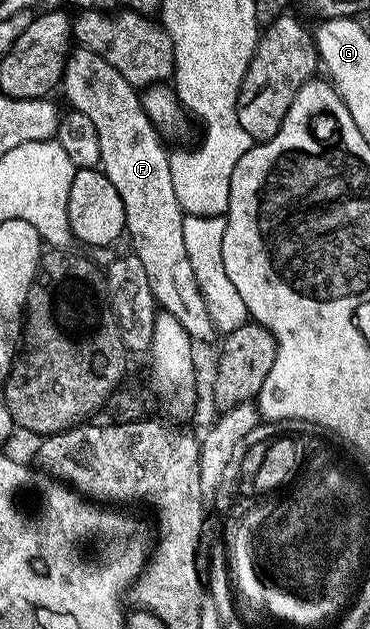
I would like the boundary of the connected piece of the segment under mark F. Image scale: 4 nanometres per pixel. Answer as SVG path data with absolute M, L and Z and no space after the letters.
M75 48L67 55L67 63L63 69L61 91L68 98L70 109L85 112L89 120L93 120L93 128L97 128L97 140L101 144L99 166L101 171L113 182L117 193L124 204L125 234L131 237L130 249L141 260L145 273L149 275L149 284L153 288L158 309L164 314L174 316L177 324L185 328L185 332L193 340L207 338L216 333L213 320L209 316L209 308L205 308L205 300L199 291L197 280L193 276L193 264L185 252L185 236L183 235L182 208L177 204L177 192L173 192L173 176L171 175L171 160L164 139L155 131L155 126L145 116L142 97L109 60L97 56L97 52Z

